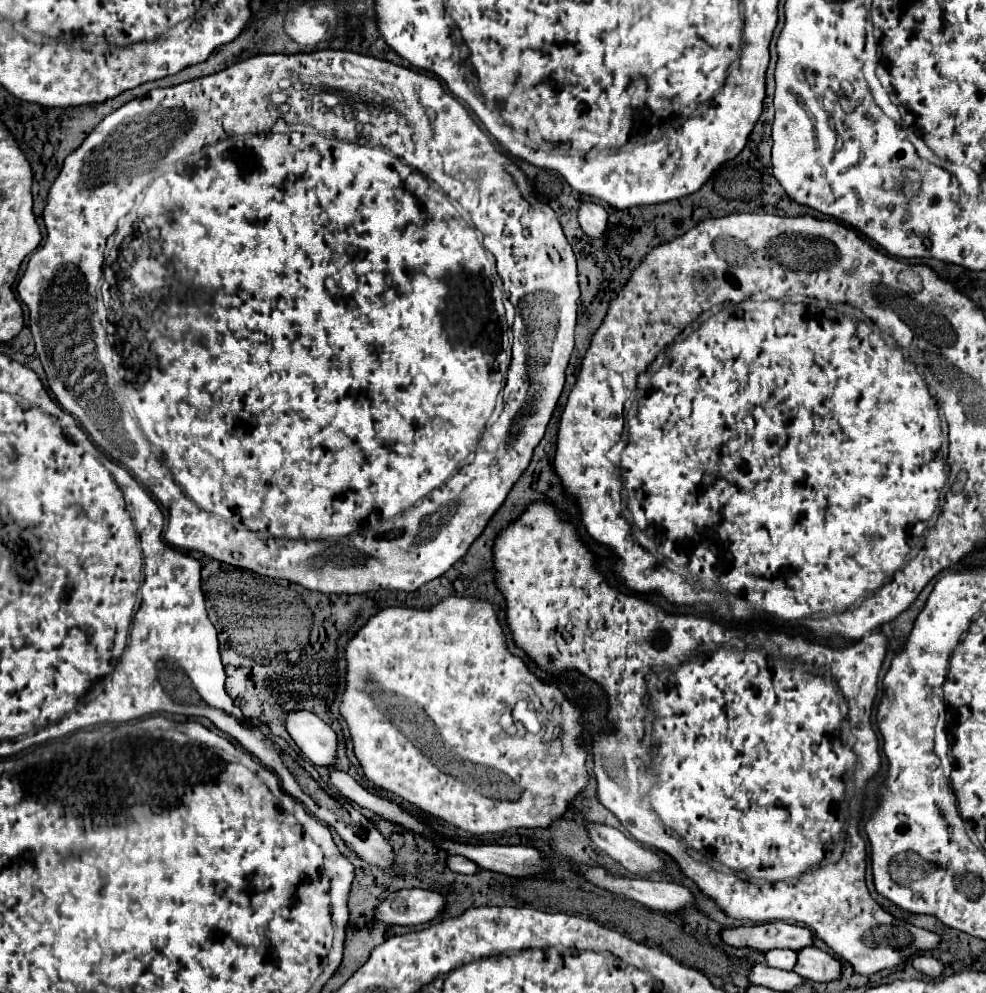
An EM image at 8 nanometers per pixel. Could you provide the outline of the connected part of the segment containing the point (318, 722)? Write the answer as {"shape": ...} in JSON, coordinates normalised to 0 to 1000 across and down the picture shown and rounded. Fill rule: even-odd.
{"shape":[[[298,716],[290,720],[292,738],[308,758],[308,762],[320,772],[341,772],[343,740],[318,718]]]}

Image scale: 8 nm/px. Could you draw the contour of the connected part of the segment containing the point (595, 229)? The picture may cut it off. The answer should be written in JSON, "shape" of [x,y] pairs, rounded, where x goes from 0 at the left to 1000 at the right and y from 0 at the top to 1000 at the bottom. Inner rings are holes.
{"shape":[[[590,204],[586,223],[590,233],[602,241],[609,241],[617,233],[617,215],[606,204]]]}

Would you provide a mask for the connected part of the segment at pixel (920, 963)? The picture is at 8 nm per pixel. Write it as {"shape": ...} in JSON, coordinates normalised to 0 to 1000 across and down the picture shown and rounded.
{"shape":[[[931,962],[931,964],[927,964],[925,972],[931,978],[939,980],[941,984],[951,984],[955,980],[955,970],[949,964],[945,964],[945,962]]]}

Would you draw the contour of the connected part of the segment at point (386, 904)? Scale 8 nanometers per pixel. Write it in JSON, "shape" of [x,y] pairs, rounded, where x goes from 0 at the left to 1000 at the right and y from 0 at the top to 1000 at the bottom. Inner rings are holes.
{"shape":[[[406,895],[396,899],[379,917],[379,925],[394,932],[428,932],[448,919],[452,905],[442,897]]]}

